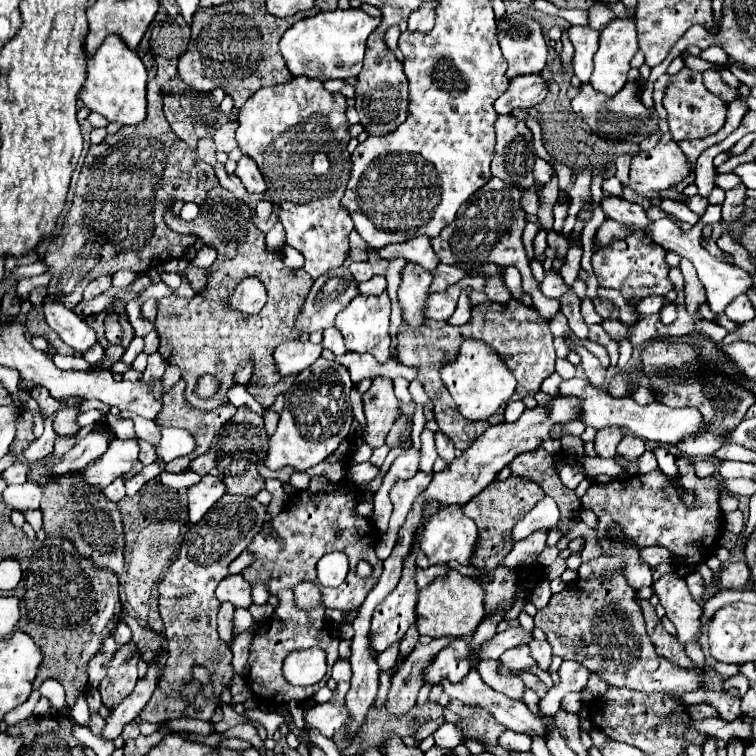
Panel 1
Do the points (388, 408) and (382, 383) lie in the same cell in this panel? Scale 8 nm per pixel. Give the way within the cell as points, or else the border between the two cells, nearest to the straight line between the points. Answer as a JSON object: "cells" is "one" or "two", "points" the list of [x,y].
{"cells":"one","points":[[387,396]]}

